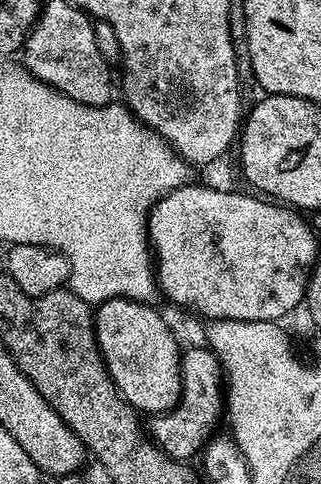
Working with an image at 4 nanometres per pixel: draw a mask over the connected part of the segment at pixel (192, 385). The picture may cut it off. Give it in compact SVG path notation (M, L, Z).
M209 347L185 349L182 352L182 393L180 402L170 412L155 415L148 424L148 435L159 450L174 460L190 462L205 449L215 435L214 427L224 416L224 369Z

